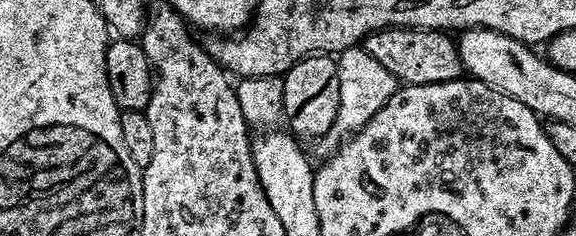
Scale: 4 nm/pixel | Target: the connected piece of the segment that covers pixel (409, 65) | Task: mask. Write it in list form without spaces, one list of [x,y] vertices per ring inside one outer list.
[[[385,28],[366,36],[362,47],[376,62],[380,62],[380,66],[384,66],[384,70],[394,75],[395,81],[403,85],[439,84],[445,80],[459,79],[464,72],[455,37],[445,31],[433,32],[431,28]]]

